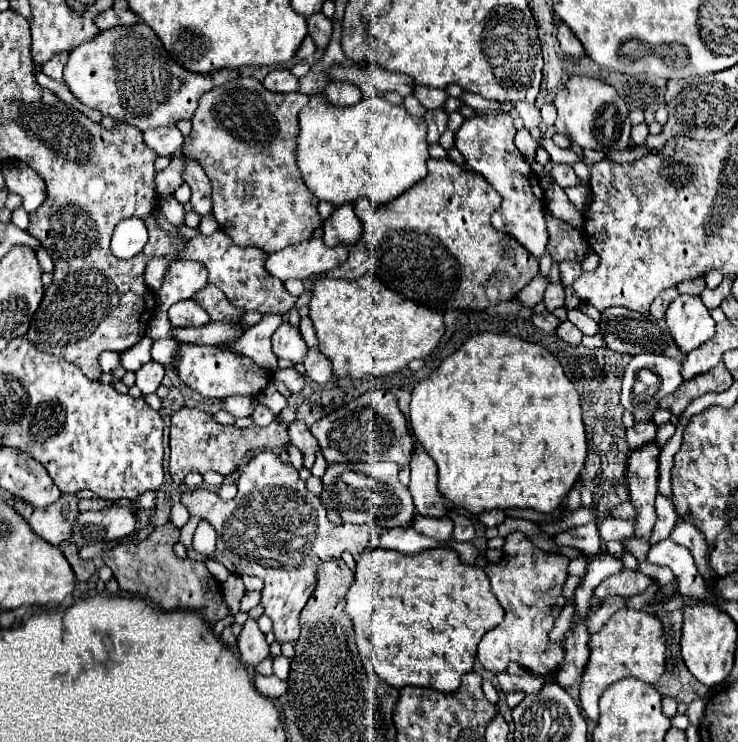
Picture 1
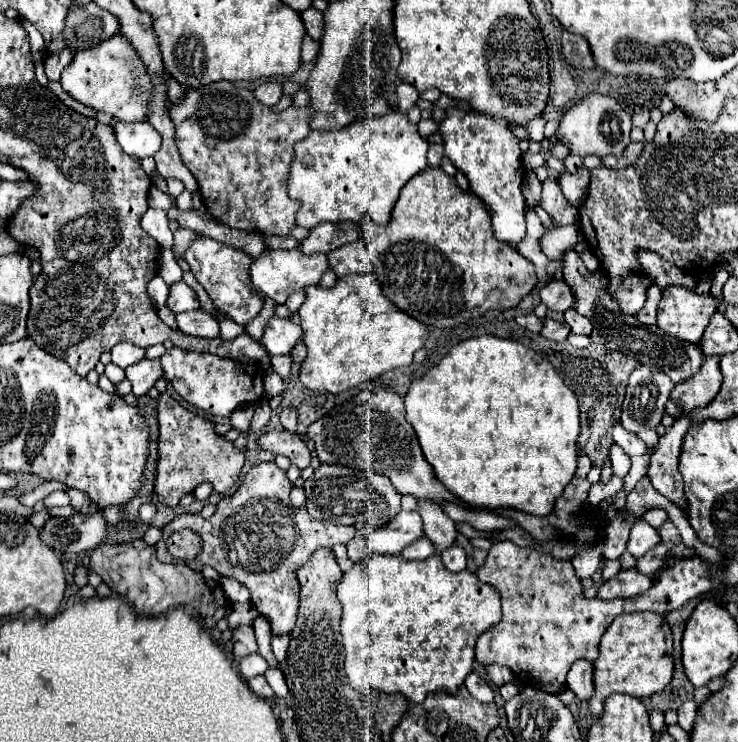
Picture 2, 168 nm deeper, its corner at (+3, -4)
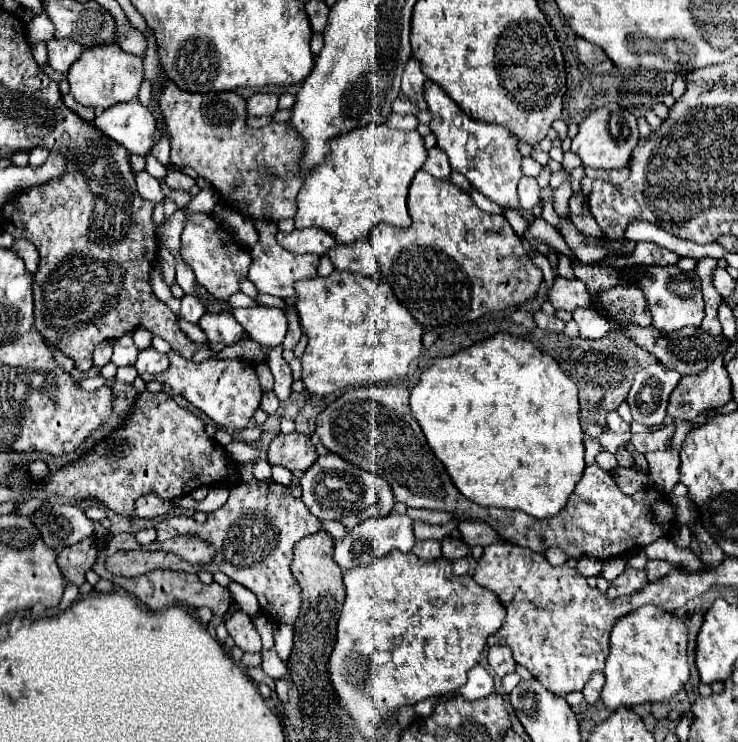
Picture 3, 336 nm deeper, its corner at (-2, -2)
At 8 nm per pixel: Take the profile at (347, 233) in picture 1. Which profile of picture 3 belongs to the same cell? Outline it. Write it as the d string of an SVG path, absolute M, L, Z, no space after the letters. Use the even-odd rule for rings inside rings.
M305 228L305 230L293 230L291 234L277 234L277 242L287 248L293 254L327 254L333 246L337 246L337 240L321 230L321 228Z

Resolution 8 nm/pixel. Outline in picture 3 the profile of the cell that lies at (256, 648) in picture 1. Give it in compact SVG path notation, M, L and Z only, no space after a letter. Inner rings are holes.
M237 612L233 618L225 622L229 636L243 652L261 652L261 638L251 618L245 612Z

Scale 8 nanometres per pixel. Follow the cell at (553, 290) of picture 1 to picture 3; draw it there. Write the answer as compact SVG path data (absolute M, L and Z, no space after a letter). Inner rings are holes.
M557 276L549 290L549 302L555 310L563 308L573 312L579 306L589 306L589 292L581 280L567 280Z

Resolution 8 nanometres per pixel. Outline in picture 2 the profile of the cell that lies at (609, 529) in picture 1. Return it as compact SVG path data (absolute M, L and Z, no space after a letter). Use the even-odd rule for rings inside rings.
M636 520L632 530L630 530L630 540L628 540L628 552L636 558L644 556L650 548L654 548L660 542L660 534L656 528L652 528L644 520Z

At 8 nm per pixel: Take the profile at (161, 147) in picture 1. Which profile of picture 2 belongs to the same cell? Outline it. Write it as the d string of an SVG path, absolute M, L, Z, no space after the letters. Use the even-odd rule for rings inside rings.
M114 122L112 128L118 138L118 144L130 156L146 158L146 156L154 156L160 150L162 138L152 128L150 122L132 122L132 124Z

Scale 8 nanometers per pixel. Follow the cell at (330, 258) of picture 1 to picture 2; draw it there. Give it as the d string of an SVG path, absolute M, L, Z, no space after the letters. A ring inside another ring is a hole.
M296 248L294 250L264 250L260 256L256 256L252 260L250 280L256 288L266 292L274 302L284 304L292 292L298 292L298 290L302 290L304 286L310 286L310 284L318 284L322 274L328 268L330 266L328 266L328 260L326 260L324 254L306 256L306 254L298 252Z

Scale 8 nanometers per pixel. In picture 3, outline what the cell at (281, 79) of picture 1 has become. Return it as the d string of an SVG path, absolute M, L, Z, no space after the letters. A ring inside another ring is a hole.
M257 92L247 100L249 116L273 114L273 112L277 112L277 102L279 102L277 94L273 94L273 92Z

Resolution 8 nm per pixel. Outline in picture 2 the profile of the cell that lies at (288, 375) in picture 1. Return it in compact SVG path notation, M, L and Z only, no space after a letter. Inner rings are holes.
M270 372L270 374L264 378L264 392L266 392L268 398L282 394L282 392L284 392L284 380L282 380L276 372Z

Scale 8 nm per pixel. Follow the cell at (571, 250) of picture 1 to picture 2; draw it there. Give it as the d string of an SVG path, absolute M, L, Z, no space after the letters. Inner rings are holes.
M572 248L564 252L562 272L564 272L564 280L570 284L574 296L576 296L574 308L582 316L586 316L588 320L592 320L592 326L594 326L592 336L590 336L592 342L602 344L608 350L618 350L618 352L622 352L626 356L632 356L640 364L658 368L664 374L668 374L674 382L688 380L688 378L692 378L700 370L700 366L704 362L704 354L700 352L700 344L688 344L684 340L676 340L676 338L668 336L666 332L662 332L656 324L646 326L646 324L638 324L636 318L622 316L618 304L606 292L606 288L608 288L608 276L604 276L602 270L590 272L584 266L582 258ZM682 376L686 376L686 378L682 378Z

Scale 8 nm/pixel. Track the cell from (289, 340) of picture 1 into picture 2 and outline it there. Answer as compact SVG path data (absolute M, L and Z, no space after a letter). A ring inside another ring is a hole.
M272 316L268 320L268 326L264 328L260 344L266 348L270 356L278 354L290 354L294 344L302 338L302 328L300 324L288 320L288 318L278 318Z

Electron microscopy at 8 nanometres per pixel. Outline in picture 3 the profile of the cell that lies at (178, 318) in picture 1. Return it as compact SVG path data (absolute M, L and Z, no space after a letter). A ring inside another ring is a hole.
M205 312L197 324L205 332L209 344L223 342L231 346L245 336L245 332L241 330L241 324L237 324L229 312L219 312L219 314Z

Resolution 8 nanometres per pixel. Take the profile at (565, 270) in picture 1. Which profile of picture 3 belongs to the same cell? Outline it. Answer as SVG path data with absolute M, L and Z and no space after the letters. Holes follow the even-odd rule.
M557 253L557 256L558 256L557 265L558 276L567 279L575 279L571 259L560 253Z

